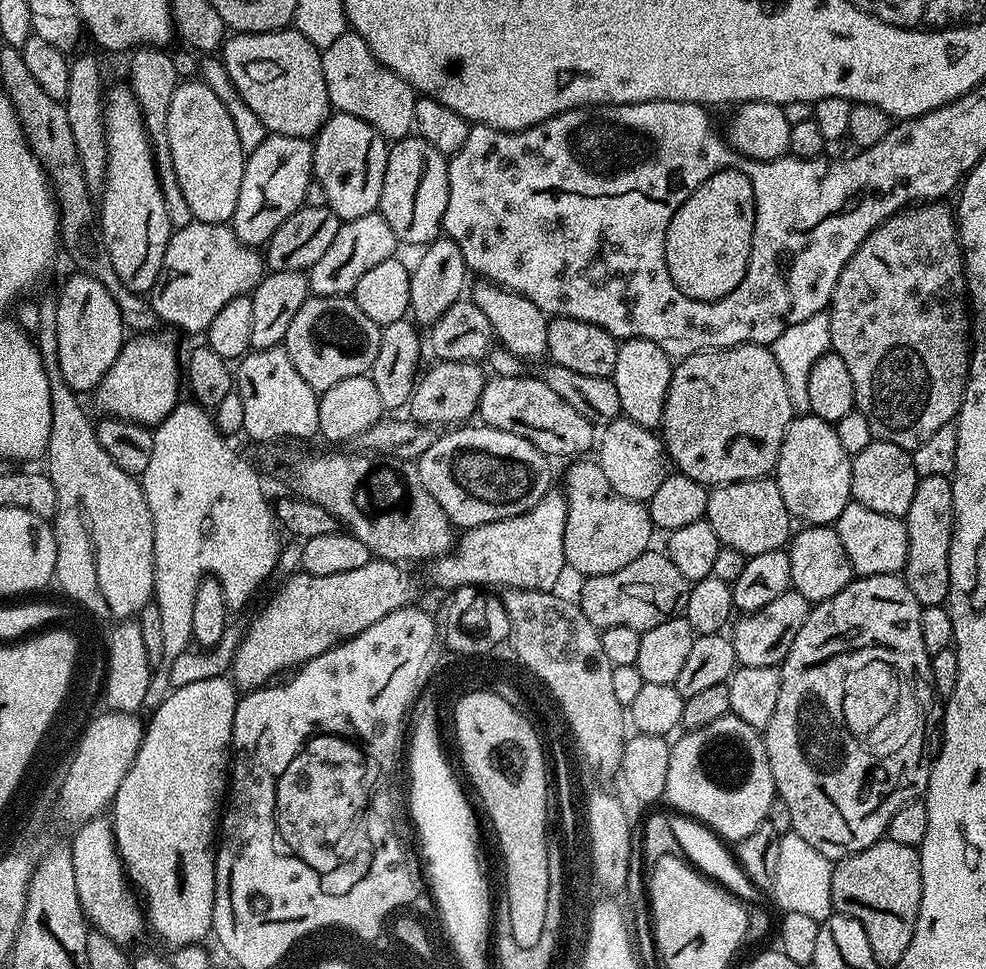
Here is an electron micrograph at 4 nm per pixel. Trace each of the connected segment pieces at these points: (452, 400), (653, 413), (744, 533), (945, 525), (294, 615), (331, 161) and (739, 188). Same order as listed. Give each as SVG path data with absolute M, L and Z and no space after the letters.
M441 360L433 364L433 368L425 376L423 373L417 379L412 398L406 405L407 411L412 411L409 412L411 419L425 426L460 426L471 421L468 419L471 416L475 417L480 407L482 390L486 383L485 369L479 363L470 360Z
M646 338L623 341L618 347L618 362L610 379L618 386L620 411L625 417L643 428L655 429L663 421L666 394L670 390L670 378L674 367L673 357L667 356L654 342Z
M772 478L713 487L708 493L704 519L710 522L723 547L738 550L746 557L783 549L794 532L793 517L788 515L786 502L782 502L782 490L778 490Z
M921 476L916 481L910 510L902 518L908 535L908 553L902 578L910 586L910 594L922 606L944 604L950 590L950 562L948 551L952 541L954 522L954 494L952 481L947 476Z
M374 558L370 562L366 562L366 566L361 566L359 570L345 570L343 574L322 574L321 576L312 576L309 572L303 570L297 571L297 576L292 576L268 601L264 604L264 609L257 614L252 620L252 625L248 628L248 633L240 640L240 645L236 648L236 653L232 656L232 672L230 671L230 679L237 689L240 690L255 690L265 687L279 672L287 673L289 670L295 669L297 666L305 664L308 660L314 659L318 654L322 654L326 650L330 650L334 645L343 641L349 640L351 636L357 636L362 630L366 630L366 626L372 626L374 622L378 622L399 608L409 607L413 603L412 600L416 596L416 584L403 572L399 563L390 560L381 560Z
M333 111L328 121L316 133L312 145L312 175L320 183L322 190L326 190L328 207L341 222L362 218L379 209L389 147L389 141L385 140L382 134L378 134L378 130L370 126L370 122L362 122L362 118L354 118L354 114L345 112Z
M733 166L711 175L675 211L666 230L666 264L671 281L684 297L695 301L716 301L728 296L743 283L746 270L751 267L753 234L756 229L756 203L753 184L746 174Z

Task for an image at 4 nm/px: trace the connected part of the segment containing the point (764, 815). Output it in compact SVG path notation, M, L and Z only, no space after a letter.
M729 714L714 718L714 722L701 728L689 728L683 734L685 736L677 735L677 740L671 741L672 757L670 771L666 774L664 800L672 803L677 813L699 820L725 841L735 842L746 838L746 834L754 834L754 830L767 821L770 806L777 799L776 783L770 774L770 758L766 754L761 729Z

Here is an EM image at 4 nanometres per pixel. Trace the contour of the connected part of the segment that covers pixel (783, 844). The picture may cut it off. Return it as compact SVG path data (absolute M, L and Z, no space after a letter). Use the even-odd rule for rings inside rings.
M786 832L778 842L778 870L774 874L774 886L770 896L776 899L781 913L793 912L806 914L809 918L822 921L833 915L832 895L830 894L830 878L832 877L833 861L826 859L806 838L797 832Z

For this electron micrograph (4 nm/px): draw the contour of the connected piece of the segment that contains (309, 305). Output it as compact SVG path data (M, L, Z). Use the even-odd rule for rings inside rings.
M314 296L294 314L290 330L286 330L283 348L288 352L294 370L306 378L306 382L317 393L330 390L342 378L354 378L371 373L374 358L378 358L381 325L370 322L362 310L358 310L355 299L347 296Z

